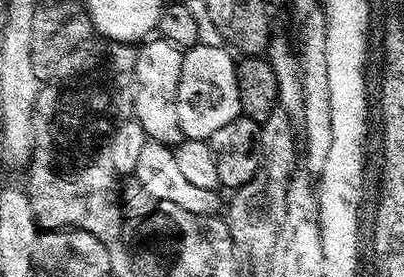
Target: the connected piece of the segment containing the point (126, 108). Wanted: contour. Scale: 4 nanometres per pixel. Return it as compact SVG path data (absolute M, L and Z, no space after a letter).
M91 39L79 46L74 54L75 70L64 75L60 81L55 81L52 85L44 84L37 95L35 106L32 113L32 151L31 159L25 168L27 183L25 190L28 195L29 203L32 204L33 219L36 220L38 228L43 231L62 231L65 229L80 229L89 235L93 235L98 241L110 247L119 240L121 227L123 226L124 210L119 210L119 185L117 174L113 167L113 159L109 155L111 146L111 136L115 134L115 127L120 121L124 120L132 112L131 95L135 84L135 45L122 45L119 41L108 41L106 39Z

